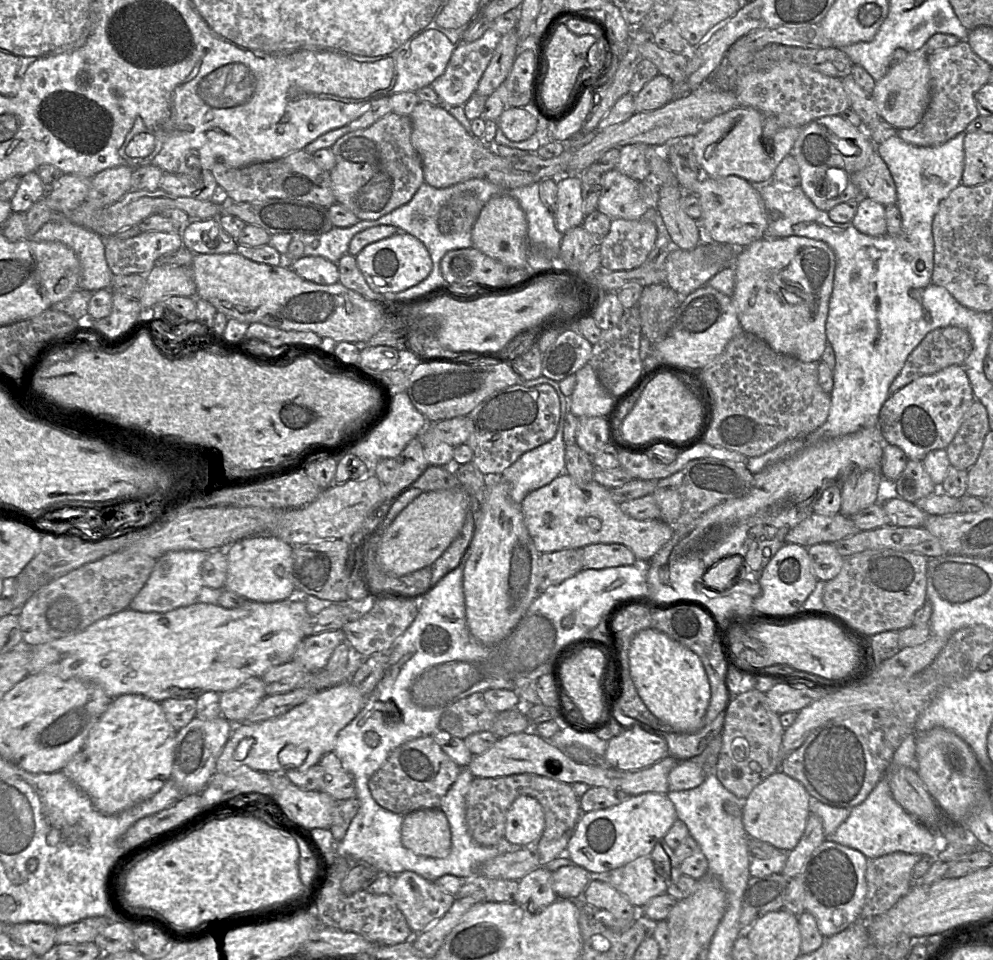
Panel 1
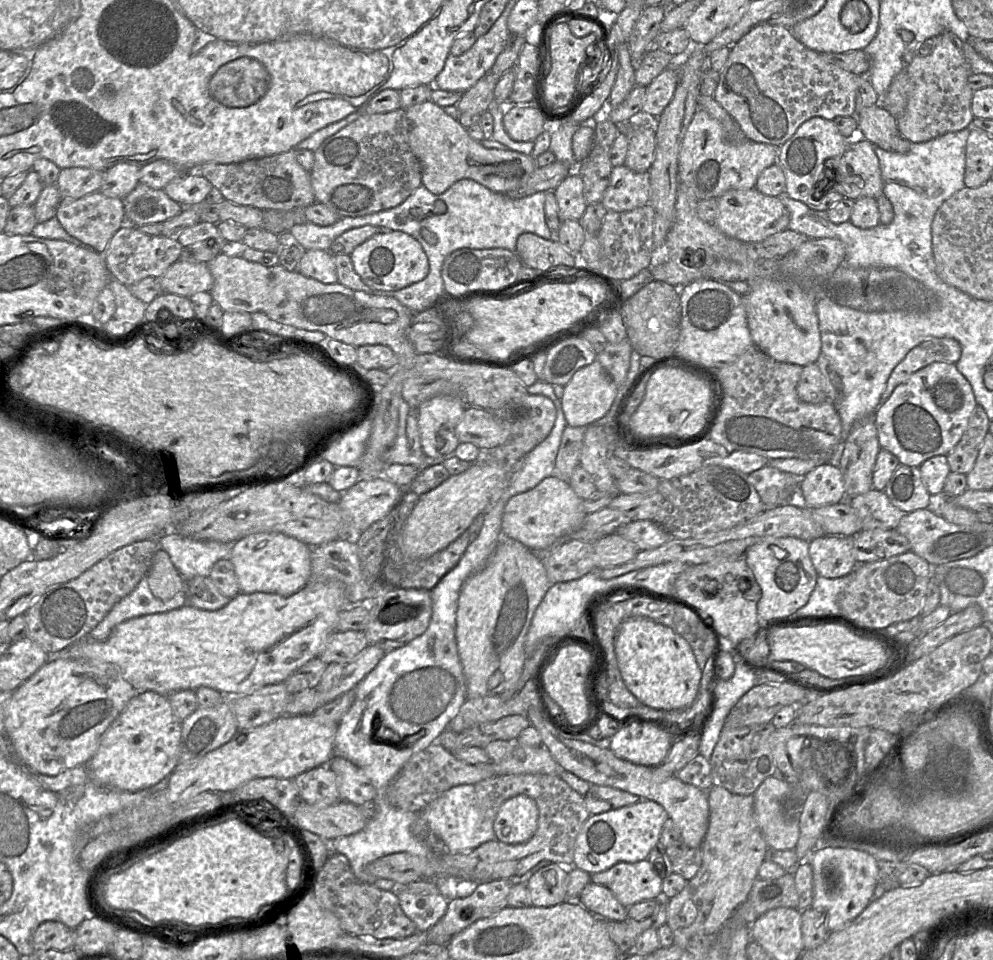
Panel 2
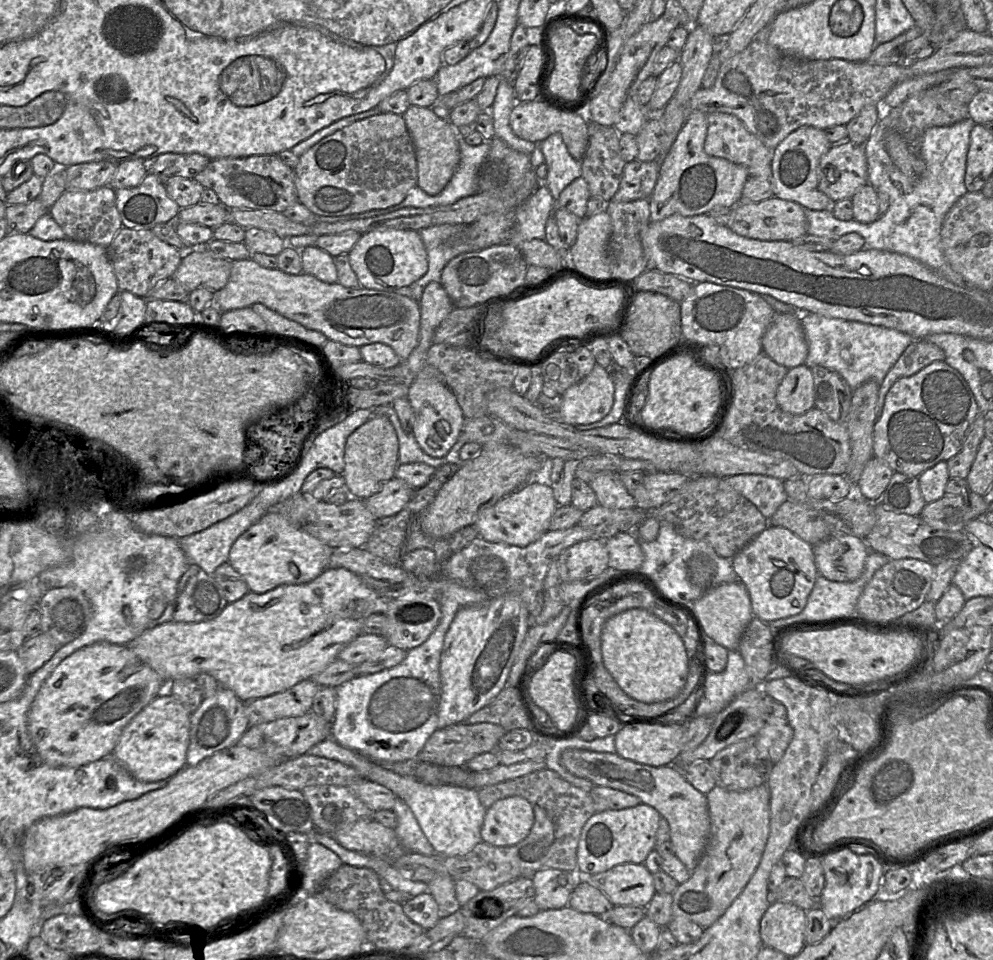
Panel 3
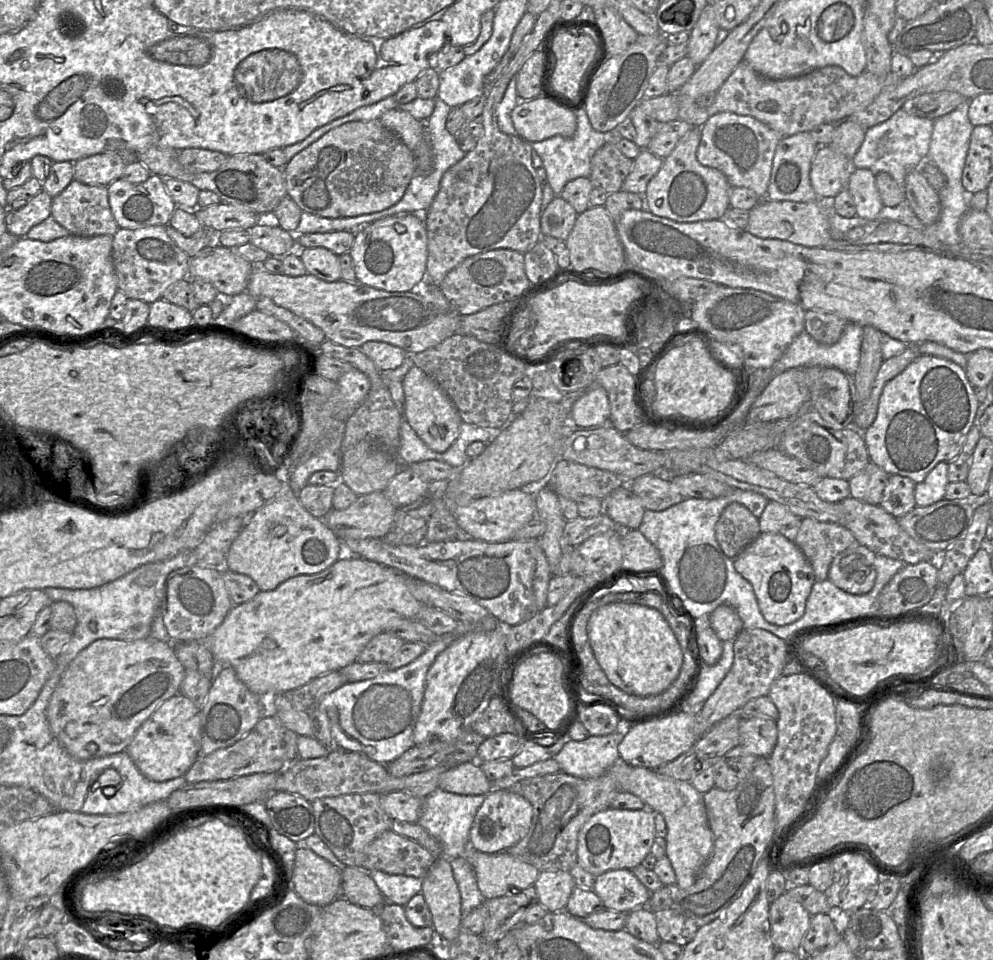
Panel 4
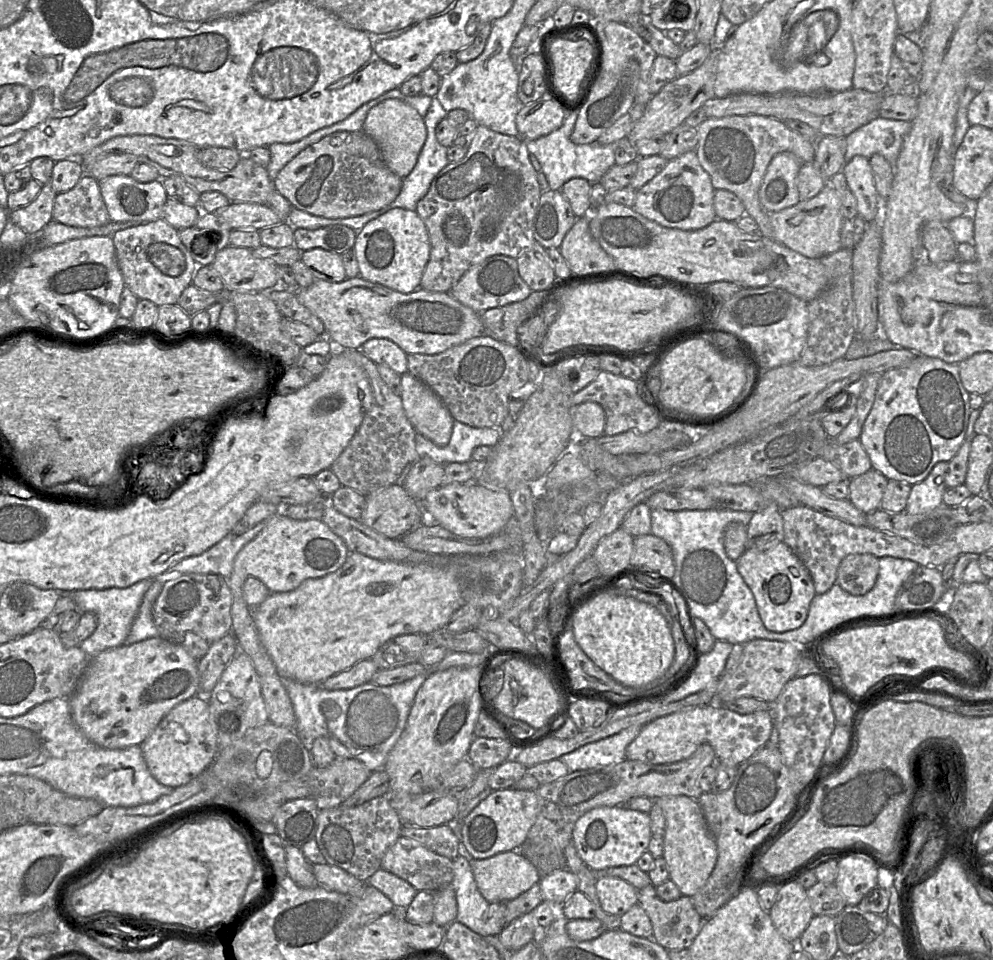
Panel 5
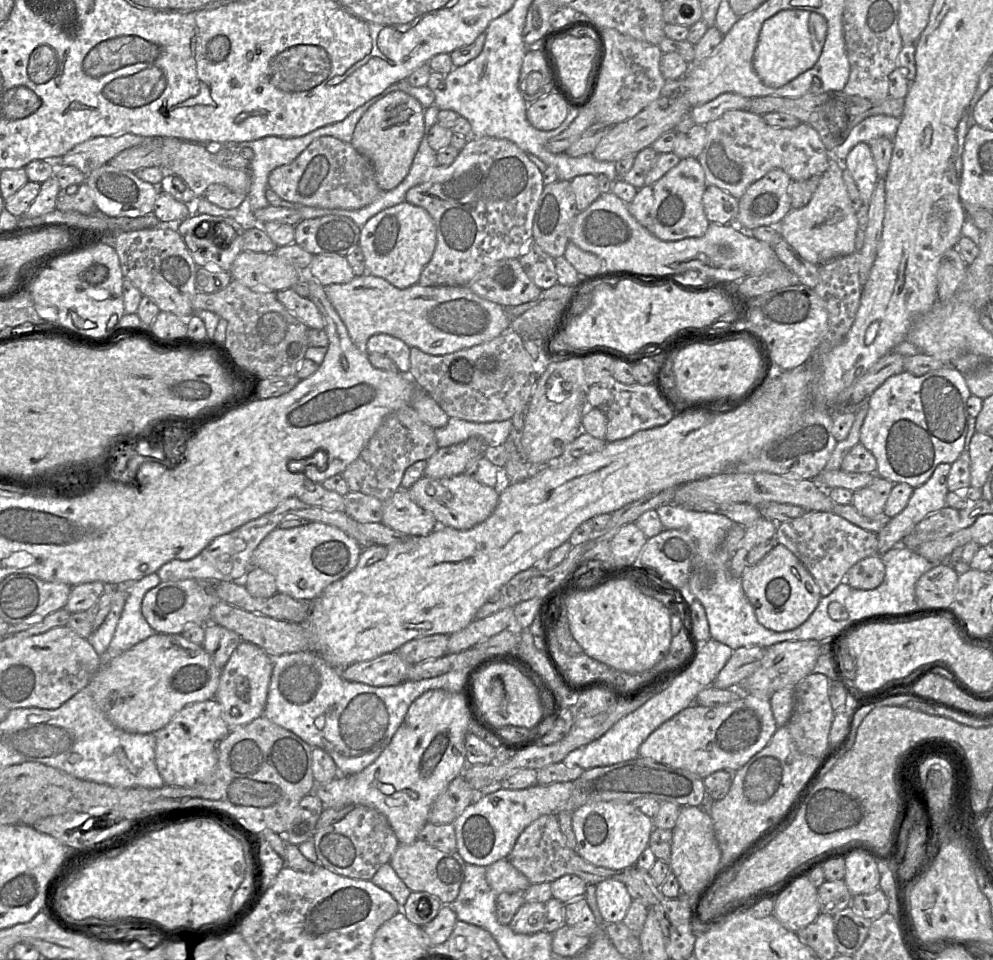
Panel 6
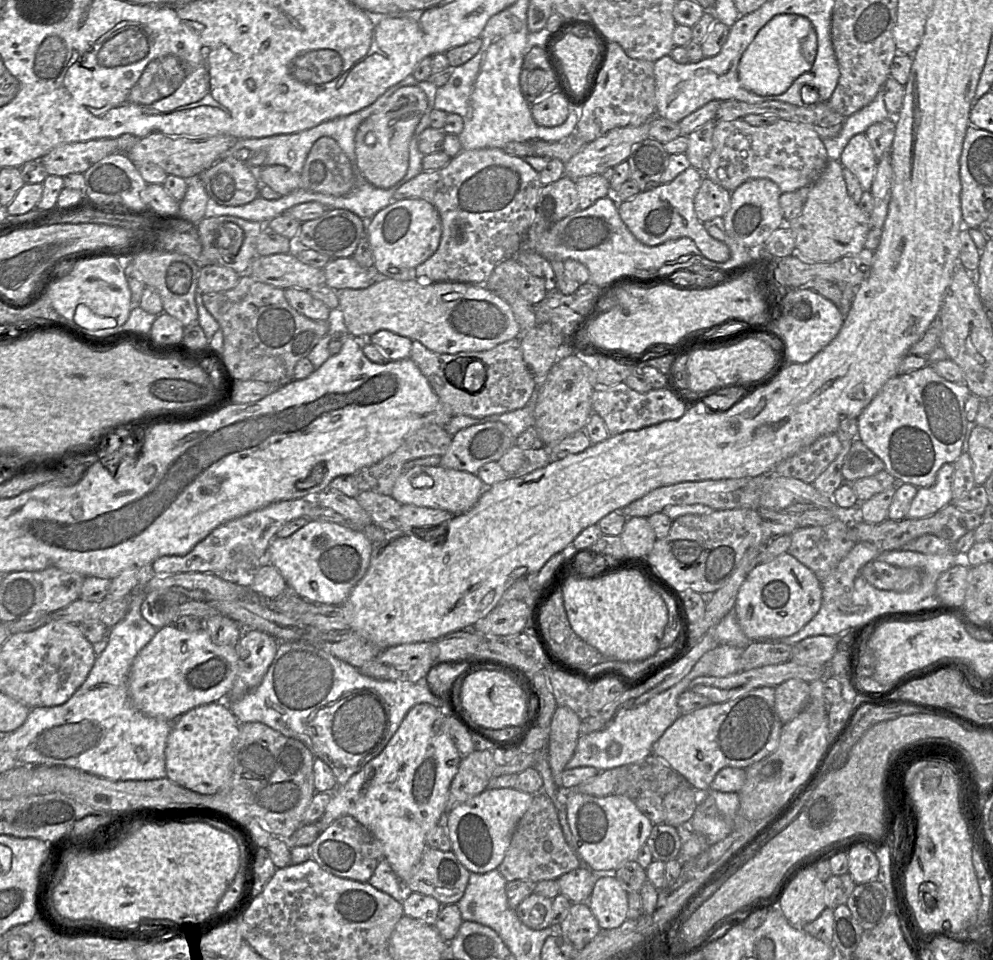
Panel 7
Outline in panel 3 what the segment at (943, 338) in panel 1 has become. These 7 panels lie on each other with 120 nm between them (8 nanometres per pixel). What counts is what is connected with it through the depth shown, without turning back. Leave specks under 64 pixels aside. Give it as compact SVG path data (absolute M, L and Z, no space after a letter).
M915 340L907 346L879 385L877 417L883 409L885 397L889 389L897 380L917 373L934 361L944 360L944 351L927 340Z

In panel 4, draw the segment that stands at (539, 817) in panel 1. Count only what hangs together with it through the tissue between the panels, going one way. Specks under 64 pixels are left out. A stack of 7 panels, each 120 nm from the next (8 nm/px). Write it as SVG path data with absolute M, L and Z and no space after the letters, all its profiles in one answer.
M492 789L475 814L470 831L471 846L486 854L505 852L526 836L533 816L531 803L519 794L503 789Z

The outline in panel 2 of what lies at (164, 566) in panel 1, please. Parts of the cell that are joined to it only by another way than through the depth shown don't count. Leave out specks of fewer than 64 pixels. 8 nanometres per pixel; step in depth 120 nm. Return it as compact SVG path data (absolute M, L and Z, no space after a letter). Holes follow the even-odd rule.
M174 532L160 536L159 544L183 579L191 580L195 577L209 577L217 561L230 560L235 542L197 541ZM147 575L130 594L113 606L105 618L89 633L89 637L94 641L105 641L114 628L122 622L150 614L169 612L185 605L186 594L184 591L176 593L167 601L154 597L148 584Z

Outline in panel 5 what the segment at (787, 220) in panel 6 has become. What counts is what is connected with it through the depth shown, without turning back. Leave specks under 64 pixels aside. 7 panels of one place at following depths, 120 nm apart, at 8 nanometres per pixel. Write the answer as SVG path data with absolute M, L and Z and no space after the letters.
M829 182L815 197L771 213L770 219L774 240L805 257L820 259L842 248L840 231L844 218L840 212L840 198Z

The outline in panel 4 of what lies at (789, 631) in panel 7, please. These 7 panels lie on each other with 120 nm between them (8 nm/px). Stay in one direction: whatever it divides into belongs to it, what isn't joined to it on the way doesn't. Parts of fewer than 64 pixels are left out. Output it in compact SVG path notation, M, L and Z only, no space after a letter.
M760 533L733 559L733 565L751 584L766 621L782 626L803 615L815 578L809 561L793 541L777 533Z

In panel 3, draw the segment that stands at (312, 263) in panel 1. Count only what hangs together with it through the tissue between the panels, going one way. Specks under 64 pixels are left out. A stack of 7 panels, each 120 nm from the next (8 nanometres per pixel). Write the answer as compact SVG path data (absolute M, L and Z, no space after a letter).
M308 246L300 250L300 256L303 273L312 275L324 283L338 282L334 257L328 252L316 246Z

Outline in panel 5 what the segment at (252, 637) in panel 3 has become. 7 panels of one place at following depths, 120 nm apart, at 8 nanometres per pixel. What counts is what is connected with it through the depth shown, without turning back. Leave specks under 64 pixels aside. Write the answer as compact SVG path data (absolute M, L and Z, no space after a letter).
M350 553L337 571L320 578L306 579L292 591L271 593L263 603L253 608L253 617L279 676L303 684L320 684L328 677L370 659L391 638L405 634L427 635L444 629L453 613L463 604L457 565L417 565Z

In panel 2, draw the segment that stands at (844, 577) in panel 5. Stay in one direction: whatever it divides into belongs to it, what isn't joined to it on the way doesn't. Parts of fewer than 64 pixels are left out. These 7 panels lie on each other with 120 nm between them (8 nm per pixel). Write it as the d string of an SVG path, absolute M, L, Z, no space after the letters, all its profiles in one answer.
M824 535L809 541L809 556L818 574L826 578L848 575L857 561L853 555L853 536Z

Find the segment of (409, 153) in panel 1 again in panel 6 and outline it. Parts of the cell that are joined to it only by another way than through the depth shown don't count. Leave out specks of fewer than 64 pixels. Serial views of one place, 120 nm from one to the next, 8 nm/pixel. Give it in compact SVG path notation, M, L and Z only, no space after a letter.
M331 136L315 139L292 163L274 169L269 174L268 186L282 200L325 209L359 210L374 202L383 193L369 159L360 154L351 143Z

